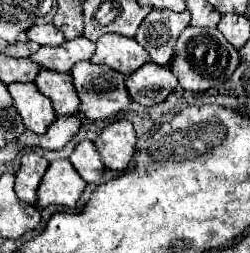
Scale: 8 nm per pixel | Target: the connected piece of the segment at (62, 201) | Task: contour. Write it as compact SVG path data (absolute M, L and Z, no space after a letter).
M55 160L51 162L39 190L37 190L37 206L65 206L65 208L75 208L79 202L87 182L79 178L79 172L73 170L69 160Z

